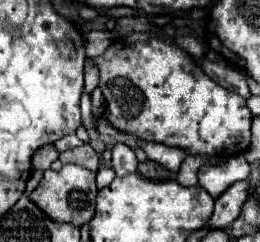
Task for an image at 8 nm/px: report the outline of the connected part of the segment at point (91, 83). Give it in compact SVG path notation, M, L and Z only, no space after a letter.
M87 60L85 64L85 92L91 94L99 84L99 74L97 74L97 68L93 66L93 62Z

